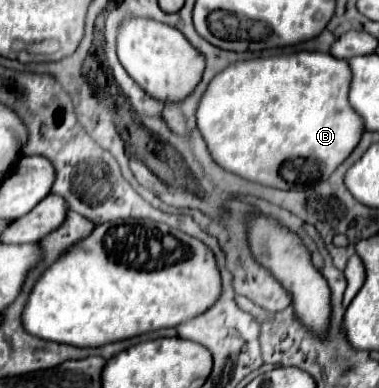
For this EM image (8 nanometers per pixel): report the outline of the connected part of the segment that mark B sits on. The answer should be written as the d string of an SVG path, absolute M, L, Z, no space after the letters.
M281 53L237 61L211 79L197 107L197 129L217 165L247 181L275 189L311 189L327 179L363 135L363 119L347 101L351 69L329 53Z

